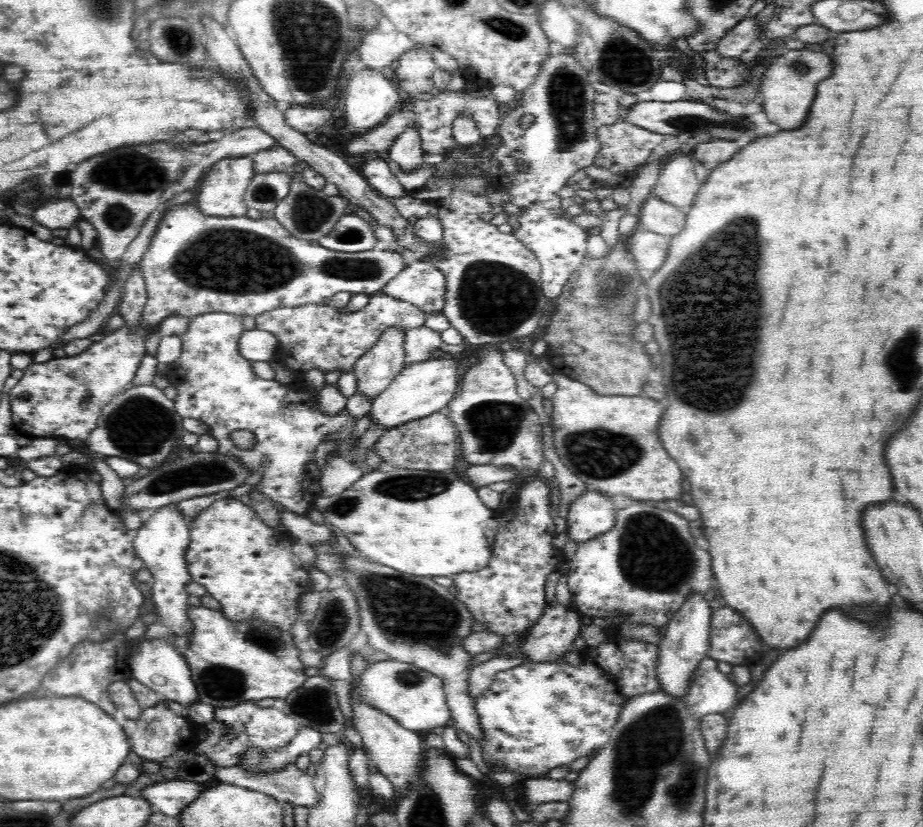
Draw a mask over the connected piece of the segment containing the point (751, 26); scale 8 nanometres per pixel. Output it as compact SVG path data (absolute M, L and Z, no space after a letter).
M745 17L734 28L728 29L725 35L716 43L715 52L722 56L722 60L733 60L744 54L748 46L758 36L758 21L755 17Z

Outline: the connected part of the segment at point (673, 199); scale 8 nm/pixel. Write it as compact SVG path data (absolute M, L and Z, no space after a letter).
M676 156L664 163L651 196L676 207L690 208L701 188L701 182L696 178L695 163L691 156Z

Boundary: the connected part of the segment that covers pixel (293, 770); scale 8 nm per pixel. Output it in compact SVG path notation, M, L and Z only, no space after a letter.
M295 763L288 764L276 772L264 772L264 774L255 774L240 766L230 768L217 766L216 779L218 782L262 792L282 804L289 802L310 809L318 800L318 791L313 785L313 777L302 772Z

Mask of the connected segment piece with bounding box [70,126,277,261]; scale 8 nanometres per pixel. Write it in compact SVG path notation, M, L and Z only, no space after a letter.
M250 126L242 130L234 130L234 134L222 136L218 142L208 142L200 146L188 146L188 148L176 148L168 144L152 144L152 146L136 146L136 148L118 148L116 152L106 152L104 156L96 156L92 160L86 160L84 164L78 164L72 172L70 184L72 184L72 200L78 204L82 220L92 224L97 231L96 248L108 258L109 261L120 260L126 248L138 236L146 220L164 202L170 201L183 191L190 191L198 180L205 177L211 167L226 158L247 157L261 151L268 151L276 147L276 139L268 134L268 131L260 127Z

